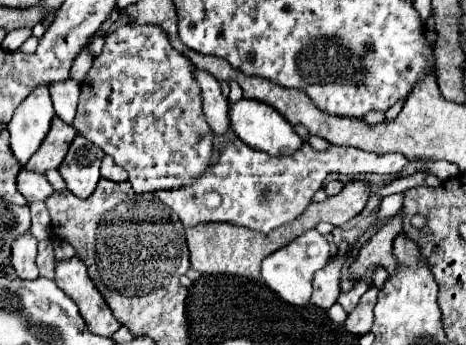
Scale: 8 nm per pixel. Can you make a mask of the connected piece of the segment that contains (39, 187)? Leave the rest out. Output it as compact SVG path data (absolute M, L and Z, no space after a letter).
M22 169L18 173L18 189L26 197L28 203L46 201L54 193L54 187L48 183L48 179L44 175L38 175L38 173L32 173L26 169Z

